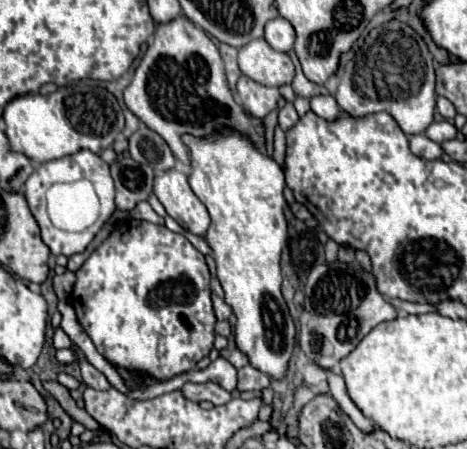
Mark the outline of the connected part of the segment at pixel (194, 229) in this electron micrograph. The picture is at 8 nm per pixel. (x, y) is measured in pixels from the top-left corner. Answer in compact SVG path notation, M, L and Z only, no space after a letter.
M166 170L154 178L154 194L166 212L180 222L182 228L196 236L204 236L210 226L210 216L206 206L198 200L188 184L188 176L178 170Z

